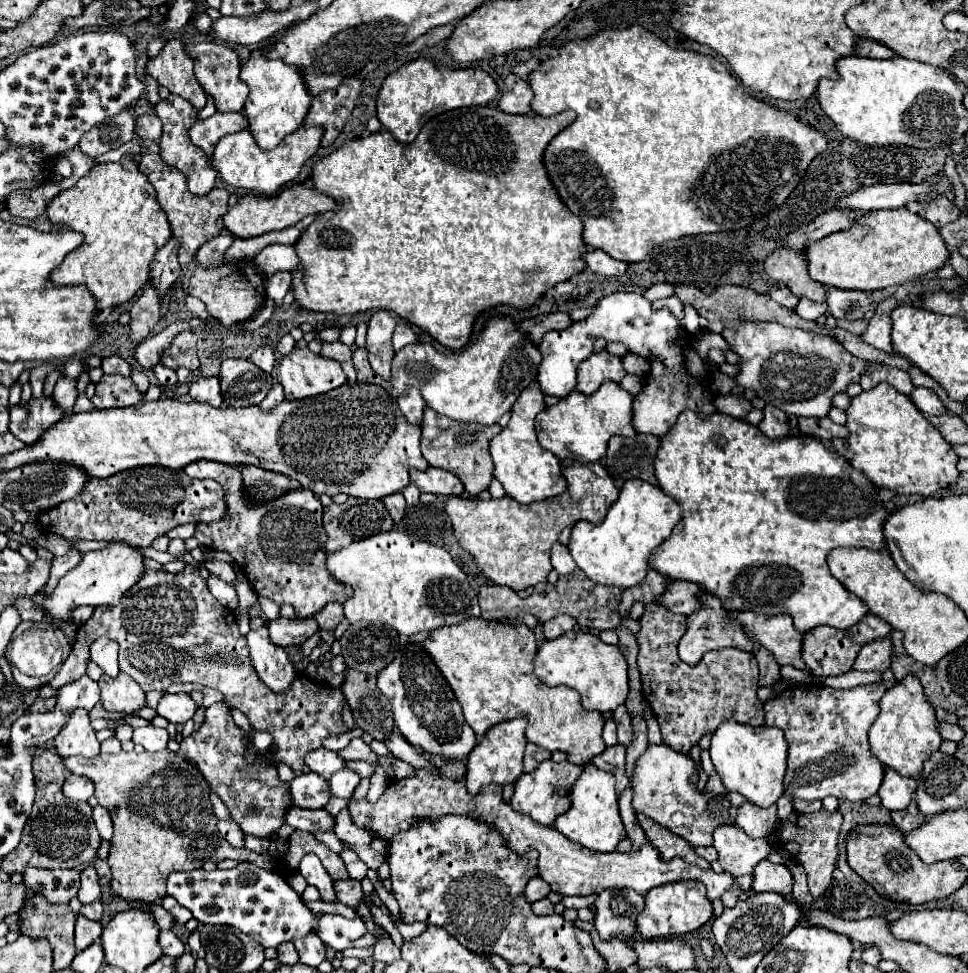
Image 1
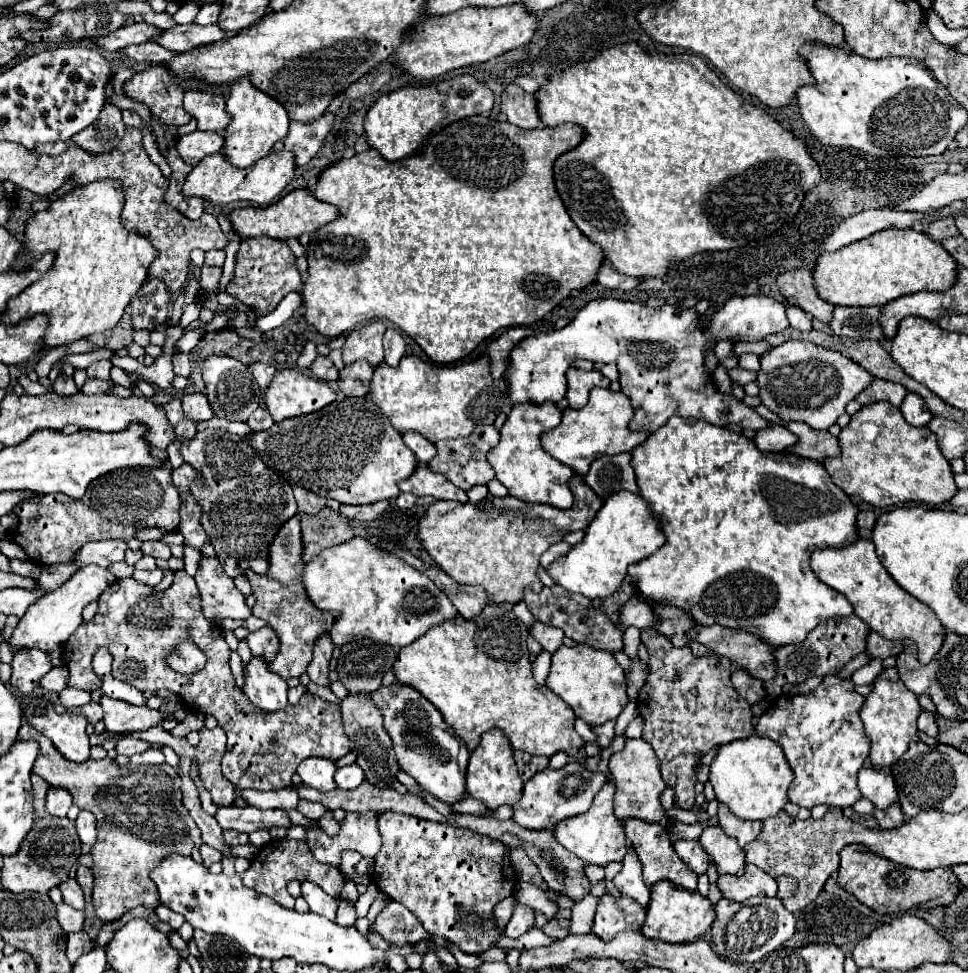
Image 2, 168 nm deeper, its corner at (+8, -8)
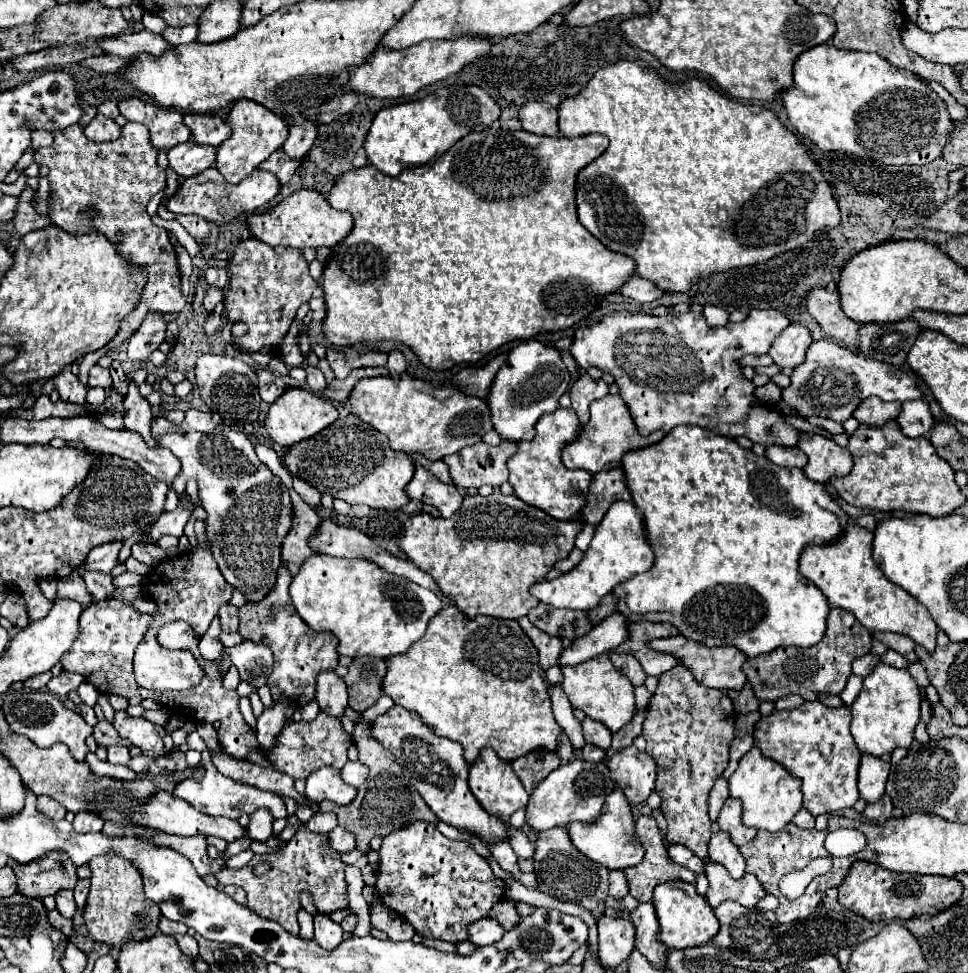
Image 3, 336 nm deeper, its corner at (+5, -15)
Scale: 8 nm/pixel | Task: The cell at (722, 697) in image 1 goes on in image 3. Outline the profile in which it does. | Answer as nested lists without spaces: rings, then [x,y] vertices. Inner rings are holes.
[[[675,666],[659,676],[659,684],[655,694],[649,700],[645,710],[643,738],[647,740],[647,752],[657,762],[657,782],[655,792],[661,796],[663,806],[661,812],[667,820],[667,840],[671,844],[683,844],[699,858],[707,856],[707,842],[711,838],[711,822],[707,816],[707,796],[713,782],[721,776],[729,762],[729,748],[737,738],[737,712],[733,708],[733,700],[717,688],[707,688],[695,680],[693,672],[687,666]]]

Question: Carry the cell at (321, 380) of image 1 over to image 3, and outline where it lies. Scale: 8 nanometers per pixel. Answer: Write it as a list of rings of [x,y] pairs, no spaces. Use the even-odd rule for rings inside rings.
[[[287,388],[271,404],[267,418],[265,418],[265,428],[267,428],[273,442],[277,442],[283,448],[289,448],[293,442],[305,440],[307,436],[313,436],[315,432],[323,430],[327,424],[333,424],[337,420],[337,416],[339,416],[339,412],[329,400],[317,396],[309,390],[303,390],[303,388]]]

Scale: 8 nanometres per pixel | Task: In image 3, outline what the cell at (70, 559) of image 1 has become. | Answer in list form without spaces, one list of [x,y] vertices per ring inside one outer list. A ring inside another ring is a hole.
[[[189,496],[181,498],[179,506],[173,512],[163,512],[163,516],[159,516],[159,520],[155,520],[155,524],[151,526],[145,542],[157,544],[159,538],[163,538],[163,536],[181,538],[183,536],[183,528],[187,524],[191,512],[193,512],[193,504],[191,504]]]

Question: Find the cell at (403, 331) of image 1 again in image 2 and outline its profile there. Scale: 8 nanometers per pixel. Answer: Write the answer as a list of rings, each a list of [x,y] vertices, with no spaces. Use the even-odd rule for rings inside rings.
[[[394,325],[388,327],[386,335],[384,335],[384,351],[386,351],[386,363],[390,367],[396,367],[400,363],[400,359],[404,357],[404,339],[402,339],[402,333],[400,329],[396,329]]]

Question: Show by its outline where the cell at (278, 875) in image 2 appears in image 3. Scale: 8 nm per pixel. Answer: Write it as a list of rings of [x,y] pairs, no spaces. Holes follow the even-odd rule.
[[[299,828],[299,832],[287,842],[285,848],[265,854],[265,856],[253,856],[251,864],[241,870],[229,870],[223,868],[217,872],[217,880],[221,884],[235,884],[241,886],[247,892],[249,908],[257,912],[259,916],[271,918],[279,922],[289,932],[299,932],[297,916],[289,916],[291,910],[299,910],[299,892],[309,890],[313,894],[315,906],[319,912],[331,914],[339,908],[347,906],[347,882],[345,882],[345,866],[339,860],[339,852],[331,850],[327,844],[327,836],[313,834],[309,828]],[[319,848],[327,848],[327,858],[319,856]],[[257,864],[269,864],[271,870],[263,876],[257,876],[253,870]]]

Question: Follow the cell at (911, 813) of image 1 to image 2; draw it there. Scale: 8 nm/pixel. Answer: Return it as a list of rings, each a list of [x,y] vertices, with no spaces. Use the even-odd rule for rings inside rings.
[[[892,803],[888,809],[874,809],[872,815],[876,817],[876,821],[882,829],[896,829],[906,821],[898,803]]]

